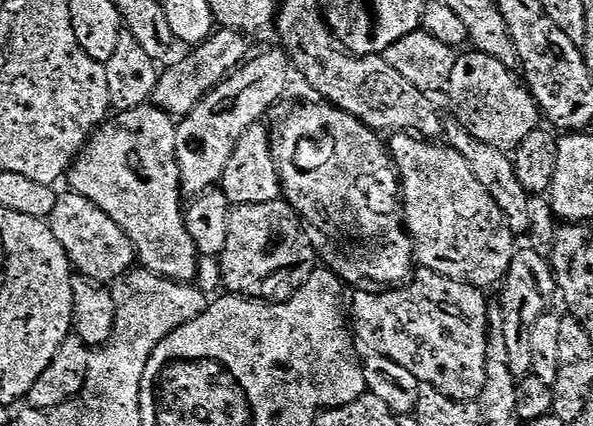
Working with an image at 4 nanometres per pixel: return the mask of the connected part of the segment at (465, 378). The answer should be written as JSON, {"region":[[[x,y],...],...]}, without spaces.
{"region":[[[425,268],[415,269],[409,281],[387,290],[390,290],[387,294],[369,294],[362,290],[351,306],[349,303],[348,314],[357,345],[363,346],[363,351],[400,364],[400,368],[408,368],[422,386],[439,390],[456,402],[477,403],[485,378],[488,307],[488,300],[482,295],[485,293],[479,287],[467,286],[465,282],[456,282]]]}

